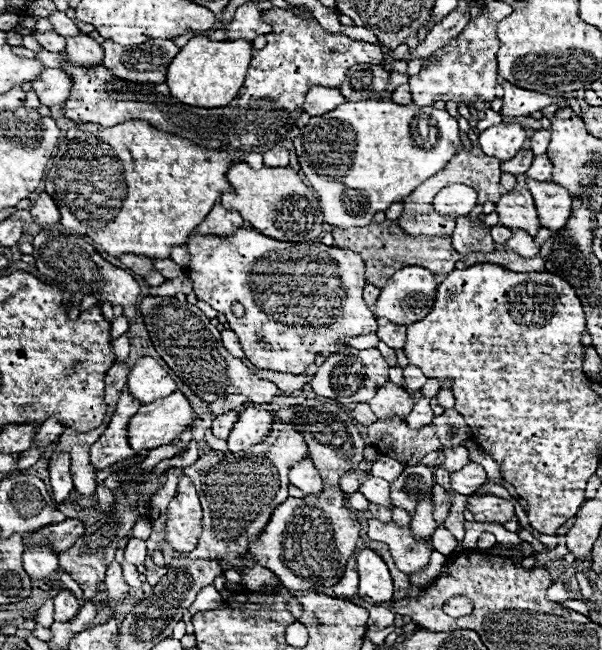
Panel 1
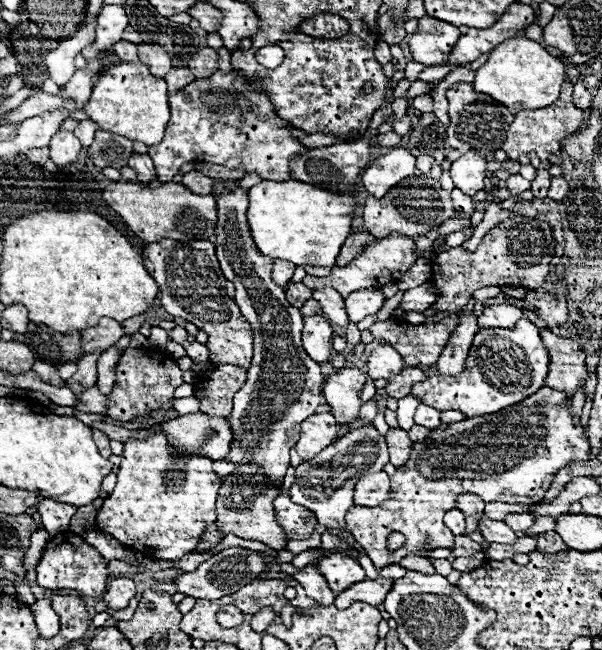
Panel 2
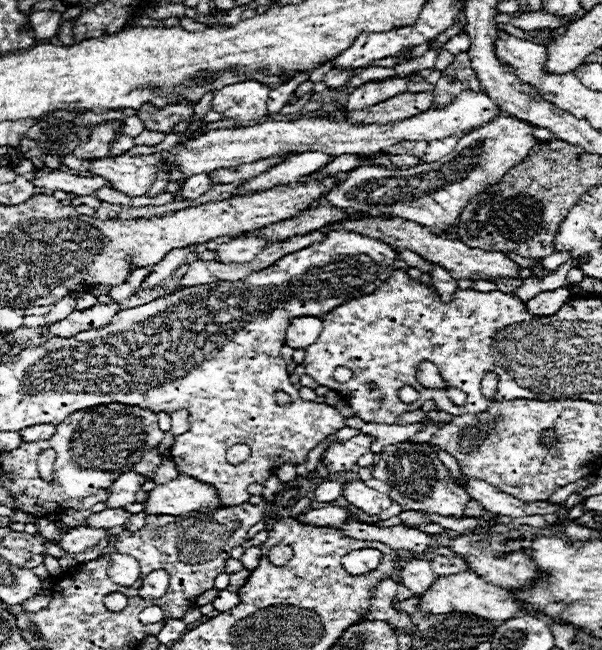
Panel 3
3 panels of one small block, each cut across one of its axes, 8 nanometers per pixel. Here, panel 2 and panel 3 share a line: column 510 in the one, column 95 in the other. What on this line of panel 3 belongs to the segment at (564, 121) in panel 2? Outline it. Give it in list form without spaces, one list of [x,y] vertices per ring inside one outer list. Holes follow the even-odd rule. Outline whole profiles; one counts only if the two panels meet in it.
[[[122,120],[110,124],[94,124],[94,128],[90,128],[90,136],[86,144],[78,144],[78,148],[74,148],[74,156],[84,160],[109,157],[108,144],[120,132],[122,124],[124,124]]]

